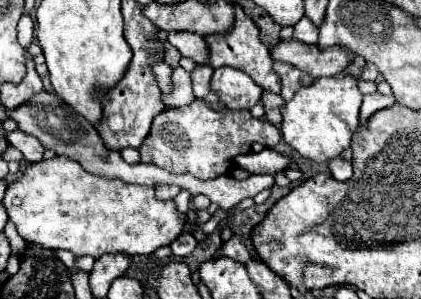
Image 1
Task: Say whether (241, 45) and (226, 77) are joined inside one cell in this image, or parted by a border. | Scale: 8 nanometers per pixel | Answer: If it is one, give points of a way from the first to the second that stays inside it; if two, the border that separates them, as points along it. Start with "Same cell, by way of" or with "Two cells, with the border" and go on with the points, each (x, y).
Two cells, with the border (214, 69), (230, 67), (243, 70), (258, 86), (263, 88), (263, 91)

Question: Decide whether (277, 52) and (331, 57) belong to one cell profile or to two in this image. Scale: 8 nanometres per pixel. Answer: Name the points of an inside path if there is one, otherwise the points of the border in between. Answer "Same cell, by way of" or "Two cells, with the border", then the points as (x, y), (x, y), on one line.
Same cell, by way of (321, 64)

